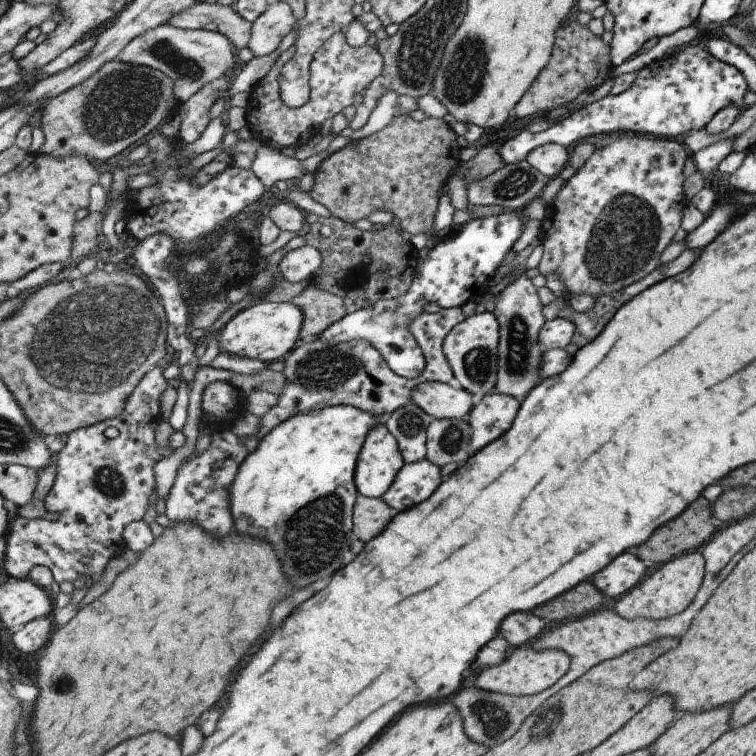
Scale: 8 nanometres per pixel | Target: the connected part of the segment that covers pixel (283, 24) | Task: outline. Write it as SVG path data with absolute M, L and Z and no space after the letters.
M271 1L270 7L253 23L249 46L253 56L275 52L295 24L297 18L288 2Z

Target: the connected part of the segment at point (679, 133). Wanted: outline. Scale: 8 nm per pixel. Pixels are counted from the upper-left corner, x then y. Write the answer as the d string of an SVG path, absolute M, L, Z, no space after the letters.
M683 45L681 52L665 55L638 70L631 87L618 95L605 95L602 99L581 107L565 120L546 131L532 134L526 130L505 141L497 150L505 164L520 163L538 146L557 143L563 148L581 142L581 138L601 133L625 131L641 133L651 138L680 140L686 134L701 129L713 115L728 104L737 105L741 111L747 86L744 76L731 65L717 60L697 46Z

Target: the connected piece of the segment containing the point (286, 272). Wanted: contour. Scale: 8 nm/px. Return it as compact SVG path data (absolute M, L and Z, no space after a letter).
M307 244L287 252L279 263L279 270L290 283L302 283L321 268L322 262L322 252Z

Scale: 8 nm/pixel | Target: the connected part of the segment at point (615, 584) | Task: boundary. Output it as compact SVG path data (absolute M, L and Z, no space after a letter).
M623 552L611 564L607 564L607 568L595 572L593 584L607 598L615 598L621 596L625 590L633 588L643 574L645 574L645 566L633 554Z

